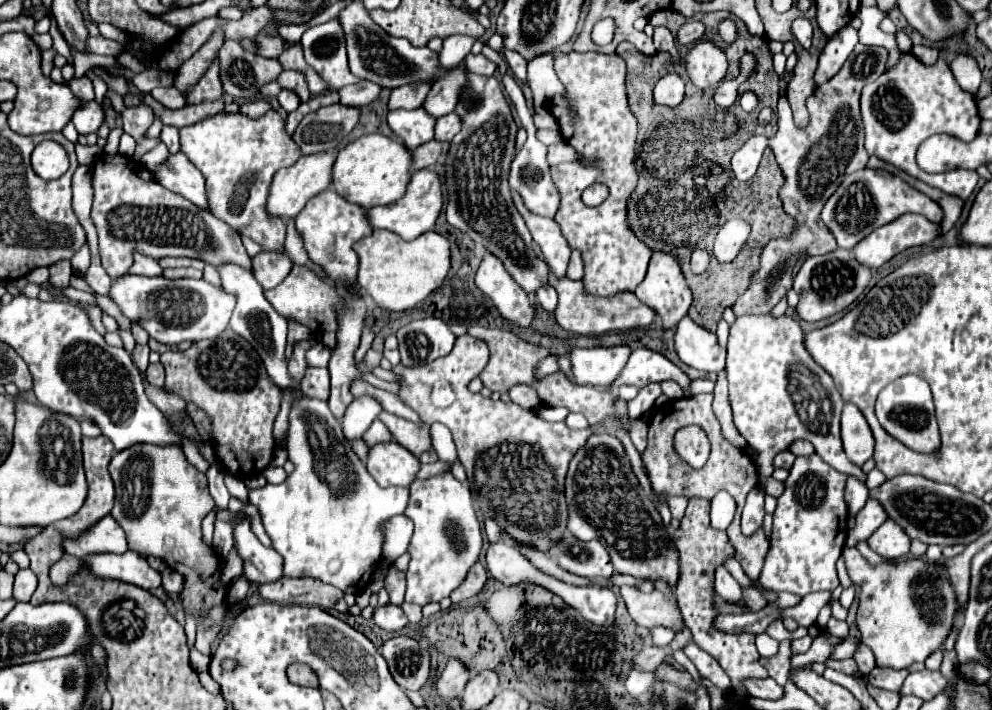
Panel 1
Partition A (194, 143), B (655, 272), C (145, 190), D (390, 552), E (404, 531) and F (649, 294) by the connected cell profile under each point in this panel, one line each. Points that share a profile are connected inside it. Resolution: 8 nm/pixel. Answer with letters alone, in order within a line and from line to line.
A
B F
C
D E

